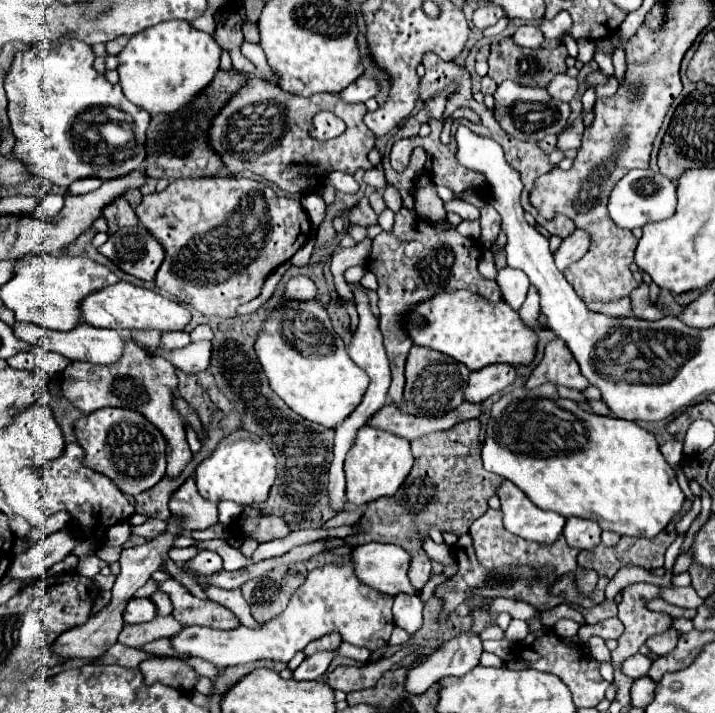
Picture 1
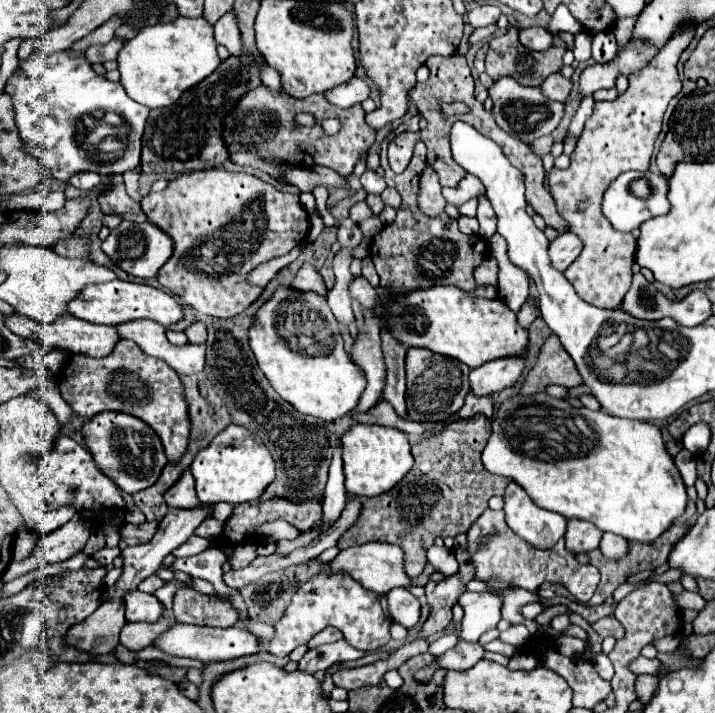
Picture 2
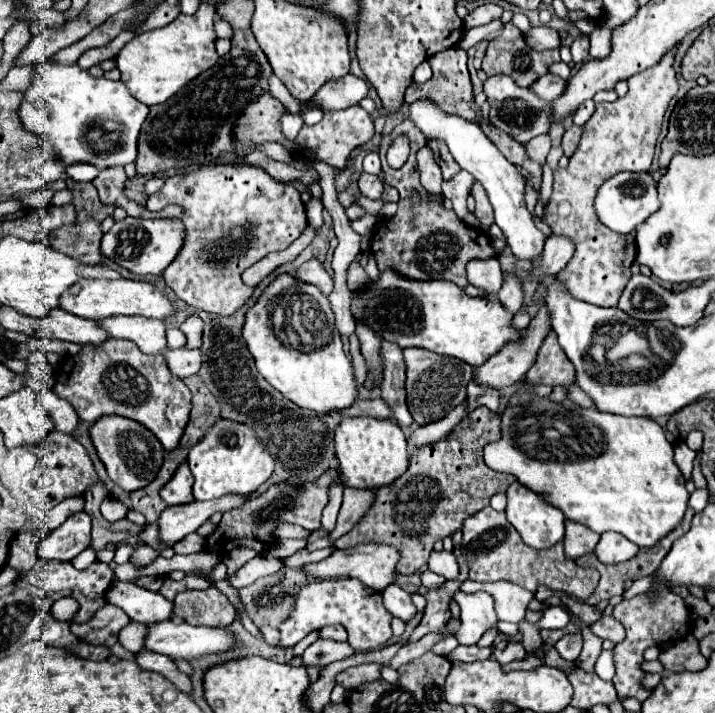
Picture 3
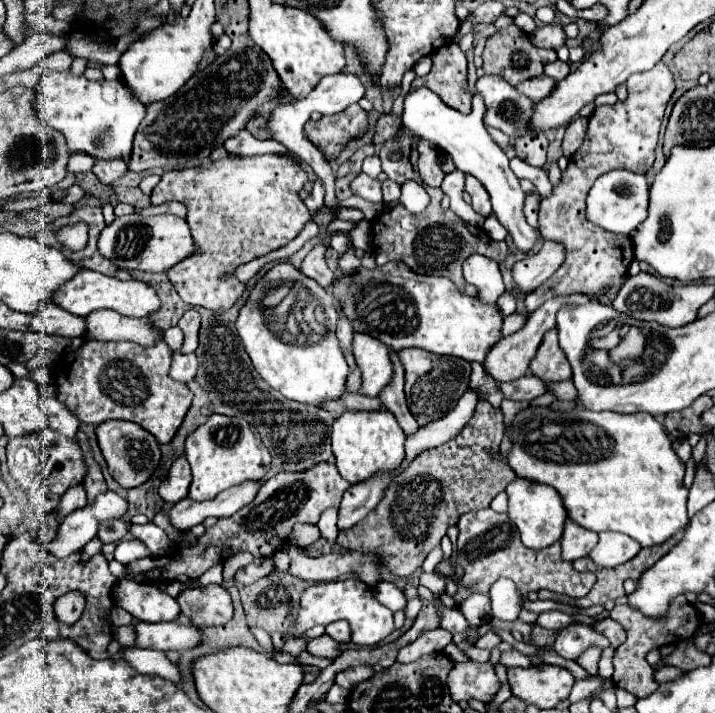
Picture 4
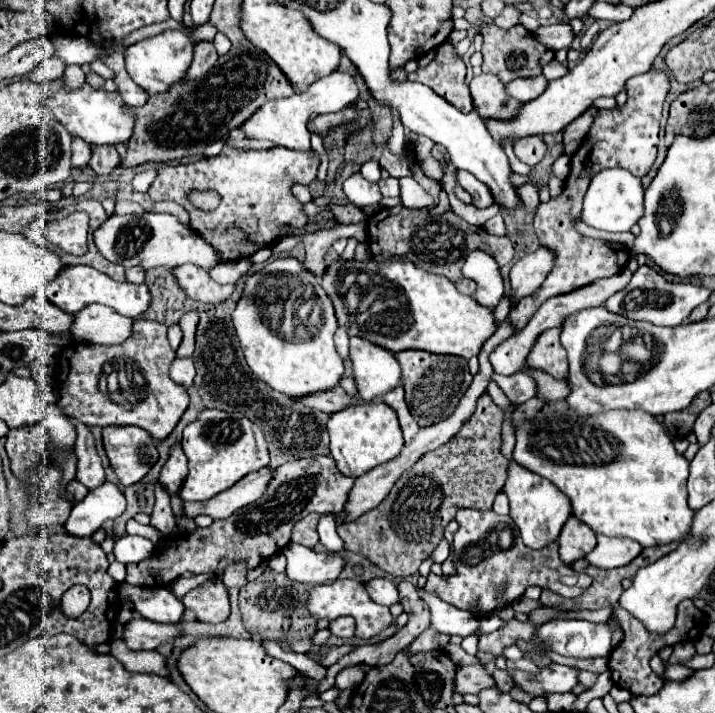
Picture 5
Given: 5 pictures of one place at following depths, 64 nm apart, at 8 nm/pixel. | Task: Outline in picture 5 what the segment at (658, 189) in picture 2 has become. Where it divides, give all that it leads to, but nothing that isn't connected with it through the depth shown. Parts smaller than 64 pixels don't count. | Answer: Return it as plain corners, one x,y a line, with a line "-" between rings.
604,170
596,174
584,196
582,220
598,230
606,232
630,232
630,228
644,216
644,188
642,180
628,170

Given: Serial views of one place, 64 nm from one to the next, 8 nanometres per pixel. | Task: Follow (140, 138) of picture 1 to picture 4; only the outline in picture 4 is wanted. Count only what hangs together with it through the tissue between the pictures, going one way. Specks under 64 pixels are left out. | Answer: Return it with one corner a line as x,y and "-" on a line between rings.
66,70
66,72
48,72
48,74
44,74
40,78
40,82
36,84
34,110
36,110
36,118
38,118
42,128
58,130
66,138
70,154
82,152
82,154
88,154
88,156
92,156
96,160
130,158
134,134
136,134
142,118
146,116
146,106
140,104
130,94
130,90
124,86
122,80
92,82
86,76
74,76
70,70

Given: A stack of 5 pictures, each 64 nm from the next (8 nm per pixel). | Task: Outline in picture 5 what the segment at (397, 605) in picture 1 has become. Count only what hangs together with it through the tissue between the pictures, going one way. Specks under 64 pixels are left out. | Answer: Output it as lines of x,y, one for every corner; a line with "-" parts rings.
374,578
374,580
366,582
366,588
368,588
368,594
372,596
372,600
374,600
376,604
392,606
392,604
398,604
398,602
400,602
396,584
392,584
392,582
386,580
386,578

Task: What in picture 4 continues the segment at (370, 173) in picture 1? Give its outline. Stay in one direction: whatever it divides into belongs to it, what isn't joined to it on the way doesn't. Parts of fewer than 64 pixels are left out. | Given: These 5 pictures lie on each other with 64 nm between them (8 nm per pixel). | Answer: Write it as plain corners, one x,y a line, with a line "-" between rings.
358,174
356,180
350,184
356,196
362,196
370,202
382,202
382,190
380,190
380,180
372,178
368,174

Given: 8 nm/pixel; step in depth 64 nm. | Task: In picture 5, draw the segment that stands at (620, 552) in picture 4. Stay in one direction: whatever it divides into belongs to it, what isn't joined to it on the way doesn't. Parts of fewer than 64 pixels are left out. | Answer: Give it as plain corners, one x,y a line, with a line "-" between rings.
598,536
598,544
592,552
588,552
586,560
602,570
612,570
630,564
638,554
642,552
642,546
636,544
636,540
630,538
616,538
616,536

